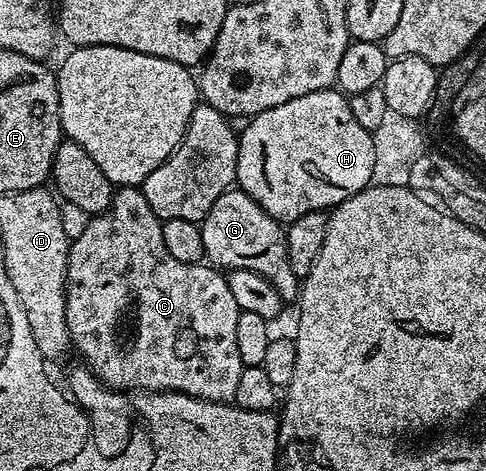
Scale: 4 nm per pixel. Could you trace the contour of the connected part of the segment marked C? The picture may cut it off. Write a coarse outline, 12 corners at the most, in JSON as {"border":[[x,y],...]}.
{"border":[[139,187],[67,248],[104,387],[230,403],[224,272],[176,261]]}

